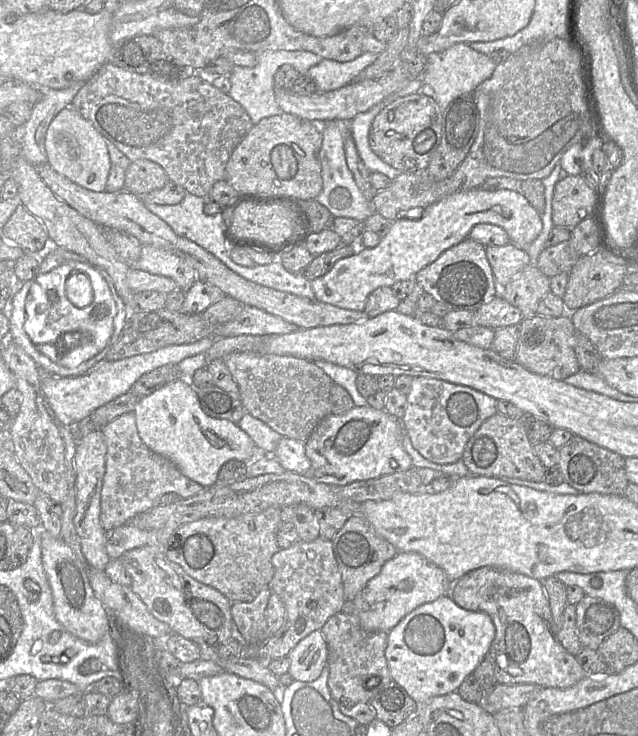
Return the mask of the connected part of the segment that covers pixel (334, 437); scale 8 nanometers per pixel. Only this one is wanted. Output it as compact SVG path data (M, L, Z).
M354 406L342 414L326 416L305 442L311 462L306 476L331 486L346 486L356 481L380 478L413 468L403 447L404 428L399 419L384 409Z

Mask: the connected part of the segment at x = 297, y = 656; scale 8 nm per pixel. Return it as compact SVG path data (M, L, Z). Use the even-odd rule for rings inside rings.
M314 631L302 639L295 648L289 652L287 658L290 662L287 673L291 675L294 681L312 682L318 679L323 668L327 665L328 660L328 648L321 631Z

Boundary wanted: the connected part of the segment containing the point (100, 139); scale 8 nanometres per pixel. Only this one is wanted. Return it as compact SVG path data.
M72 106L62 109L51 121L45 137L47 164L70 181L93 192L106 191L111 160L106 138Z

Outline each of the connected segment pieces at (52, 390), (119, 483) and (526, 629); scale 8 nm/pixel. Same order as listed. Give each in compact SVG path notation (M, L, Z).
M203 338L197 342L184 344L184 345L171 345L154 352L140 354L129 358L124 358L117 361L102 360L98 362L95 367L84 376L48 376L43 377L42 392L47 399L51 409L53 410L57 420L66 426L74 427L85 422L90 415L99 407L113 401L117 397L130 391L132 386L140 379L144 374L157 369L167 364L179 364L182 360L188 357L192 357L198 354L206 354L210 349L214 340L220 338Z
M133 411L119 416L101 430L107 452L101 488L100 521L106 532L157 506L158 498L163 494L175 493L182 498L189 498L205 490L203 486L184 476L172 461L154 453L144 444L138 434Z
M485 566L472 570L453 582L450 596L462 609L484 612L491 617L496 632L486 659L491 662L499 684L536 684L543 688L565 689L585 677L585 671L577 657L567 652L552 630L551 609L540 580L521 573Z

